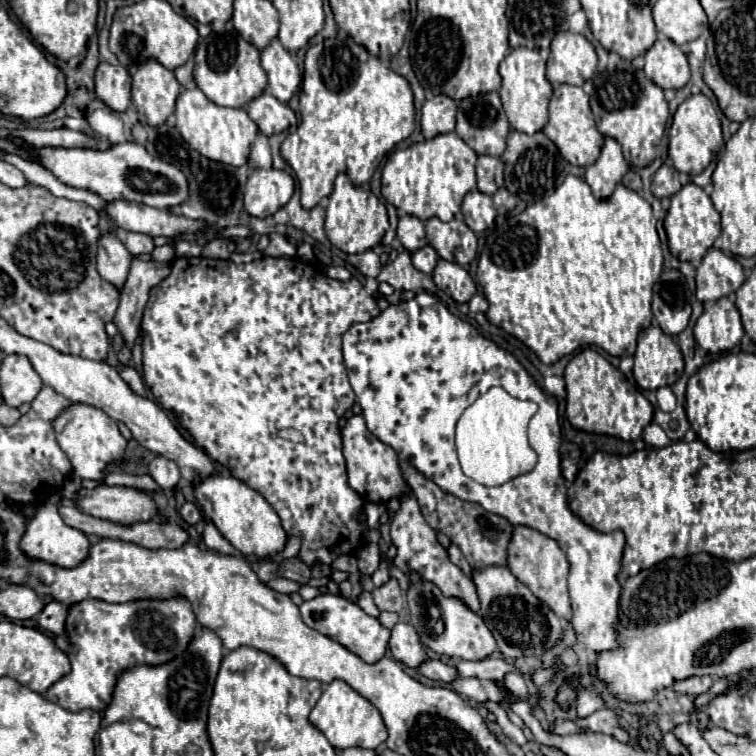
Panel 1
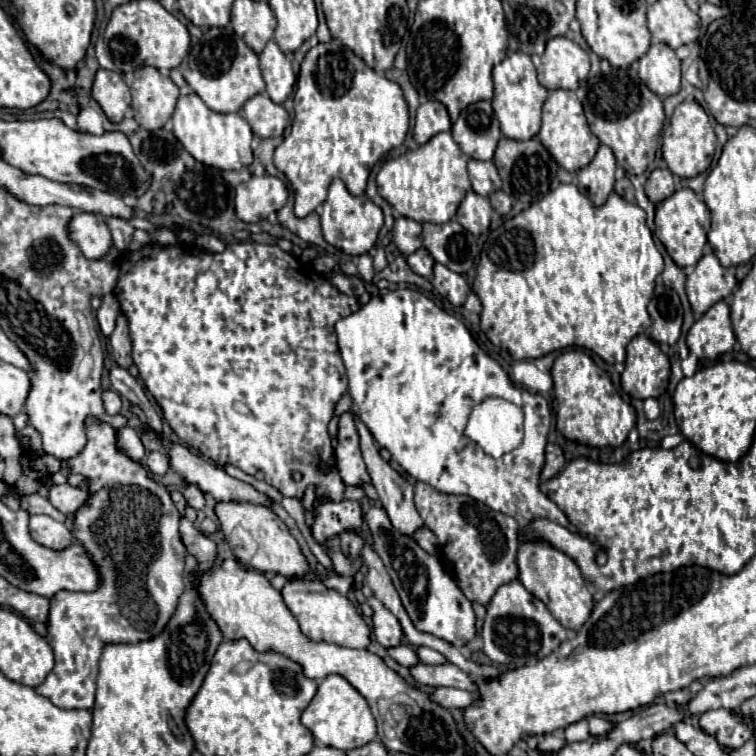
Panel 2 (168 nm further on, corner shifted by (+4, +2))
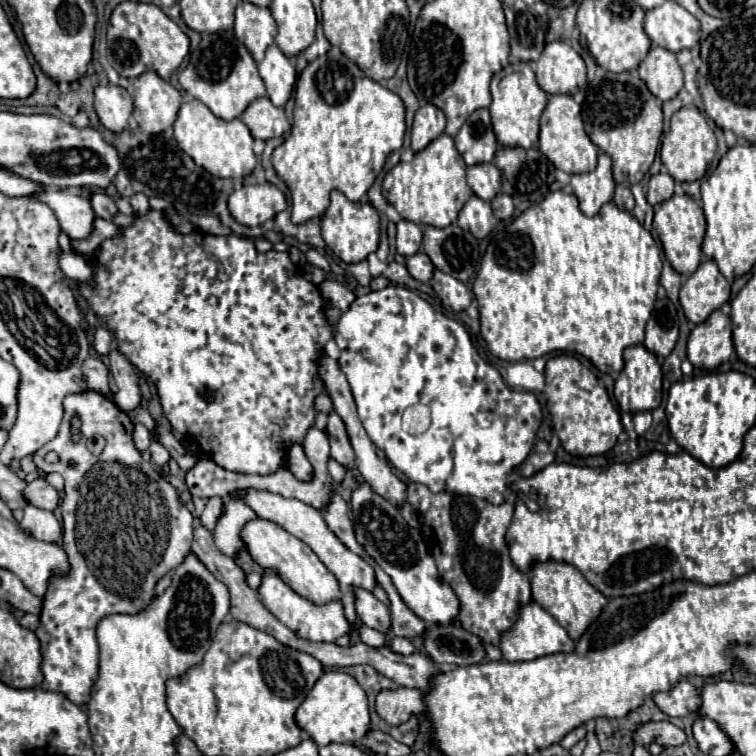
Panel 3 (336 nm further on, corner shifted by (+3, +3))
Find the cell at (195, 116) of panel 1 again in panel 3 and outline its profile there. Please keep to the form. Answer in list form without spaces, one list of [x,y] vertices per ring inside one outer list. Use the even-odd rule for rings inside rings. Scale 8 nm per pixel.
[[[196,99],[182,103],[178,111],[178,119],[174,123],[174,137],[180,149],[186,155],[190,155],[196,165],[204,167],[214,177],[242,179],[242,177],[248,177],[256,167],[256,155],[252,151],[254,139],[248,127],[240,119],[234,119],[234,121],[218,119],[204,103]]]

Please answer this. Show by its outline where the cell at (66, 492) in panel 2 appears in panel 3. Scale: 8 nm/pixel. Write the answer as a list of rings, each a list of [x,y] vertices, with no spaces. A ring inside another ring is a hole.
[[[38,477],[26,485],[26,503],[46,511],[54,511],[60,503],[60,493],[52,485],[48,485],[42,477]]]

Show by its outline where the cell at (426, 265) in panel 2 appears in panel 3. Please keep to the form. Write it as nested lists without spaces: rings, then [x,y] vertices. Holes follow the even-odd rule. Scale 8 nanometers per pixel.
[[[422,251],[416,255],[410,255],[406,259],[406,269],[410,269],[410,275],[420,283],[428,283],[432,279],[432,273],[434,273],[432,261]]]

